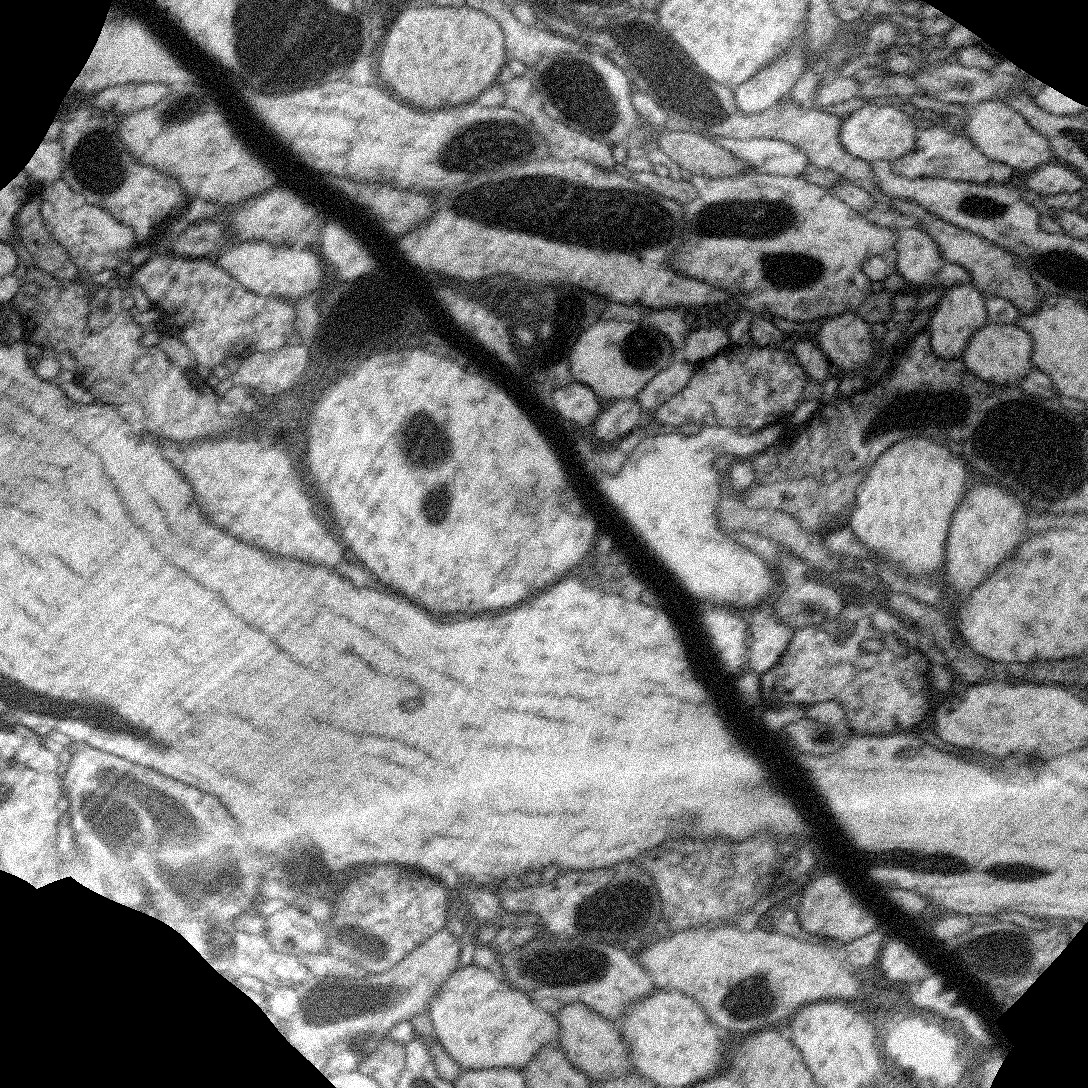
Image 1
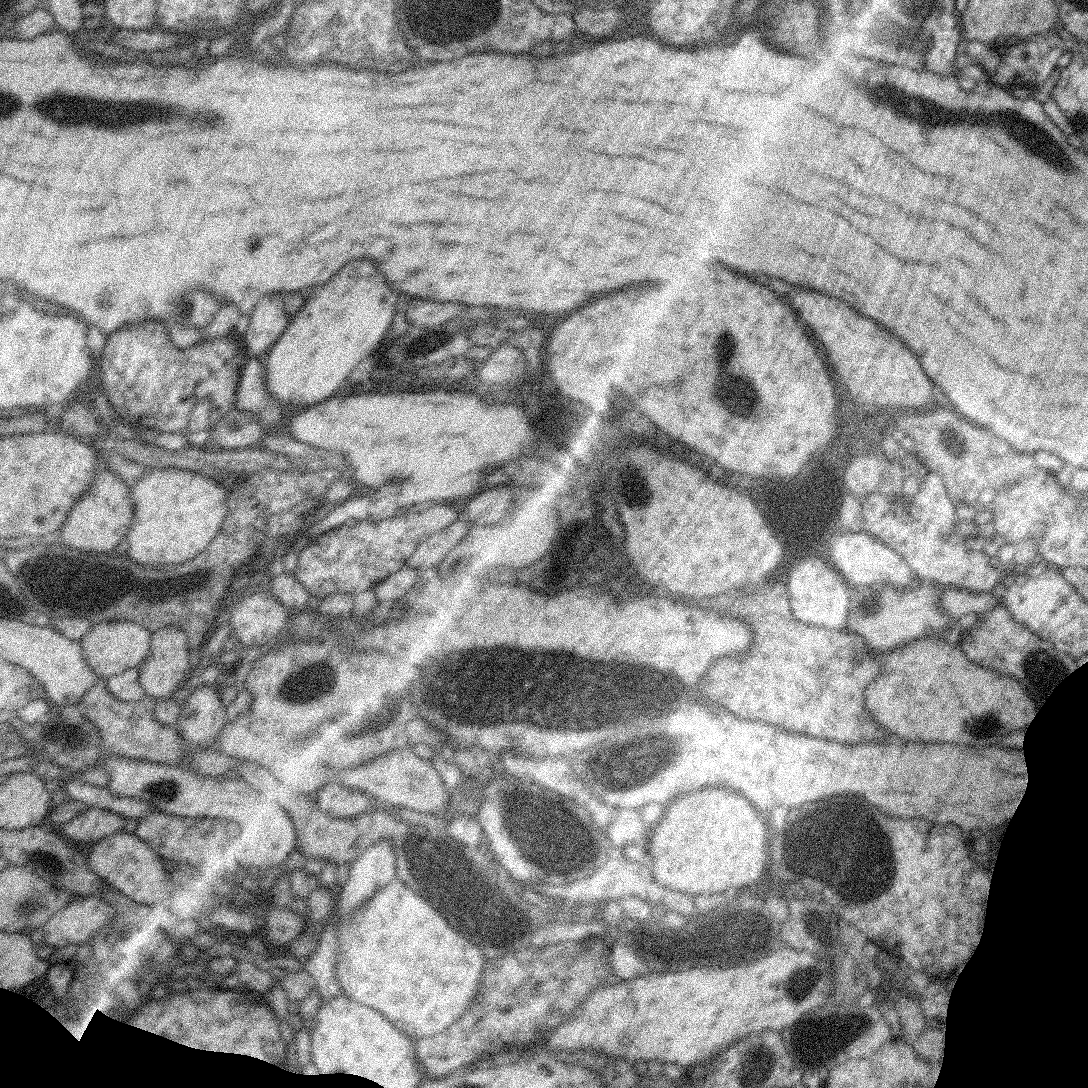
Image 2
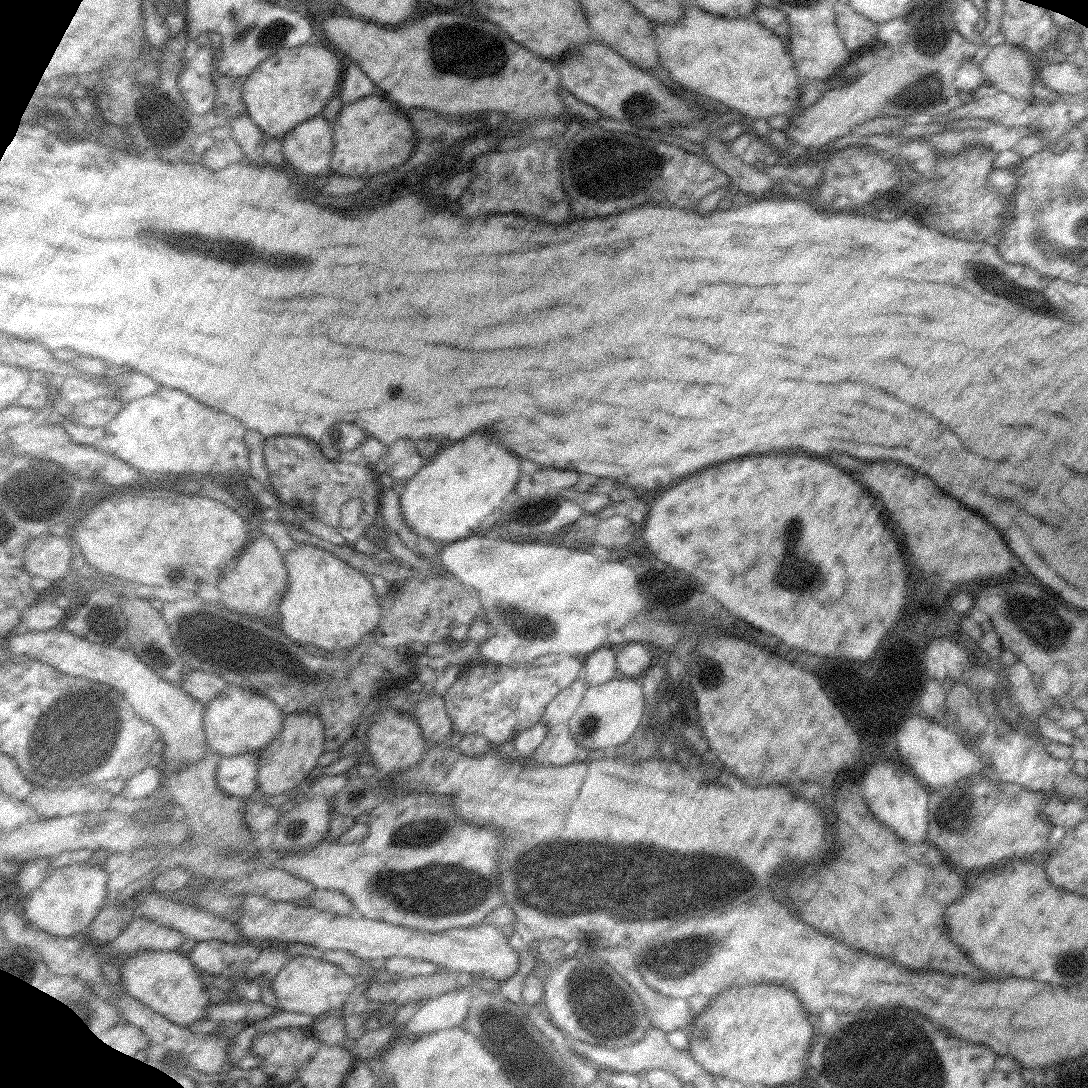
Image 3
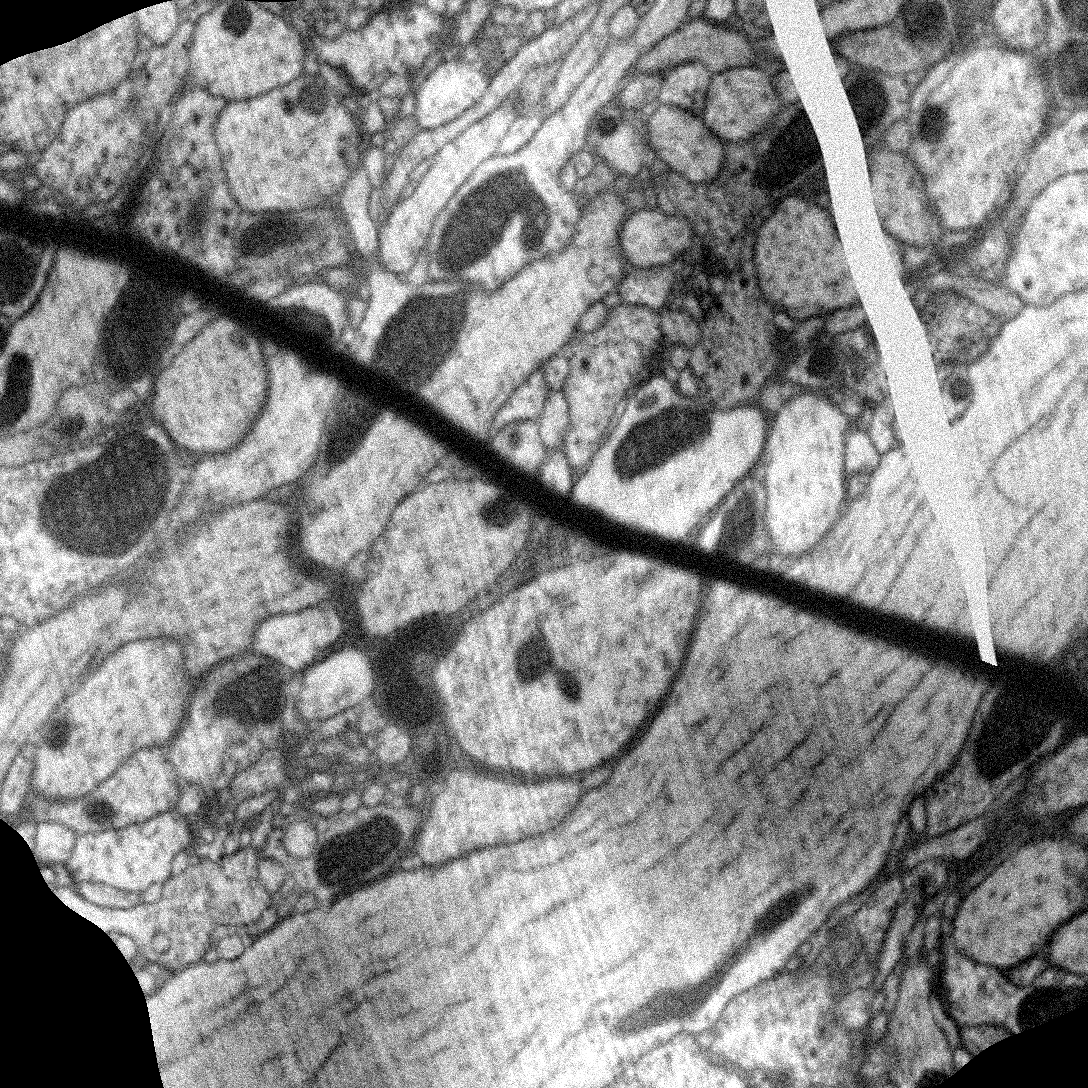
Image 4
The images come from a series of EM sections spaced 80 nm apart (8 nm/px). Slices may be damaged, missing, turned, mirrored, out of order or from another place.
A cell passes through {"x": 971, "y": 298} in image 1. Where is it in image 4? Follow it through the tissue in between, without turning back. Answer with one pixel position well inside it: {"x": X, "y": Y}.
{"x": 679, "y": 138}

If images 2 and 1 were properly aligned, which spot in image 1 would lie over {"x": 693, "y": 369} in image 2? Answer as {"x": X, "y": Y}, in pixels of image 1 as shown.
{"x": 482, "y": 478}

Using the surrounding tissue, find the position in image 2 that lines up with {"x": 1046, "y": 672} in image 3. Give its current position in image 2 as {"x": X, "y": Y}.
{"x": 953, "y": 481}

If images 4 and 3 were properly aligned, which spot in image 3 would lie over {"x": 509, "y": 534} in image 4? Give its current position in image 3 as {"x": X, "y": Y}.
{"x": 725, "y": 661}

